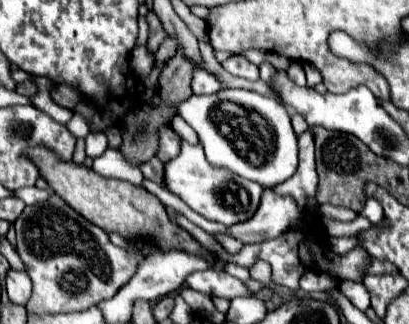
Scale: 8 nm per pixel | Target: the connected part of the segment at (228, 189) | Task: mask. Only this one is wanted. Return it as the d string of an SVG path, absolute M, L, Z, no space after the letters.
M185 141L181 143L181 153L165 165L165 183L169 191L181 197L195 213L225 225L235 225L245 219L251 219L259 207L261 193L263 193L263 189L257 183L241 179L241 177L237 181L237 175L233 175L231 171L221 171L211 167L205 159L203 147L189 145Z

